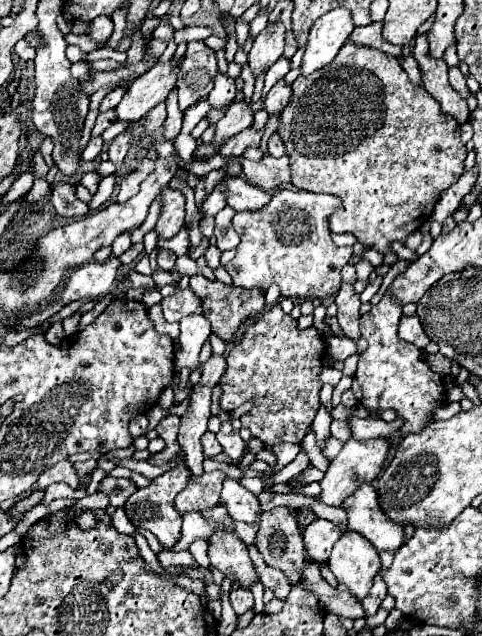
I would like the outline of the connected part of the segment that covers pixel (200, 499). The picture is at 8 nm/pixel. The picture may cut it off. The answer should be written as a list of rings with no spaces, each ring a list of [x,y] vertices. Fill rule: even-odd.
[[[211,471],[203,473],[201,477],[189,477],[187,487],[177,495],[175,507],[177,511],[191,513],[191,511],[205,511],[219,503],[221,497],[221,485],[227,479],[223,471]]]

